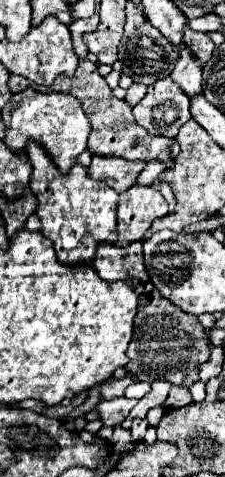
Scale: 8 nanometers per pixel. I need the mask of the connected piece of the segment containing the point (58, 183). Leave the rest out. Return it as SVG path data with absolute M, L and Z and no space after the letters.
M38 142L26 144L28 160L34 166L30 188L38 198L38 218L42 220L42 234L52 240L56 256L64 264L92 262L100 242L116 242L116 204L118 192L108 184L88 178L82 164L74 164L68 174L62 174L48 152Z

